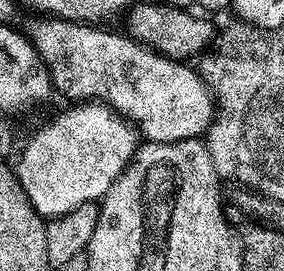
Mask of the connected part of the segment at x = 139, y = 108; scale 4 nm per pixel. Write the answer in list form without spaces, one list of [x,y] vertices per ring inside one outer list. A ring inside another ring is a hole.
[[[30,16],[34,17],[25,19],[22,32],[44,60],[53,90],[69,97],[69,102],[107,105],[135,126],[145,142],[190,141],[207,132],[208,124],[214,116],[214,98],[191,64],[155,53],[153,49],[138,44],[123,32],[111,33],[108,29],[100,29],[104,27],[97,27],[92,23],[65,21],[63,17]]]

